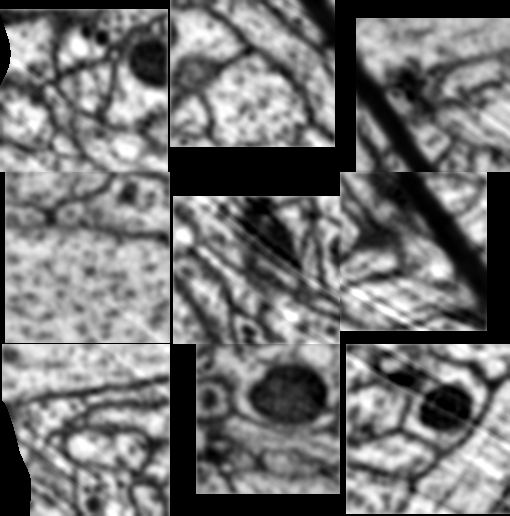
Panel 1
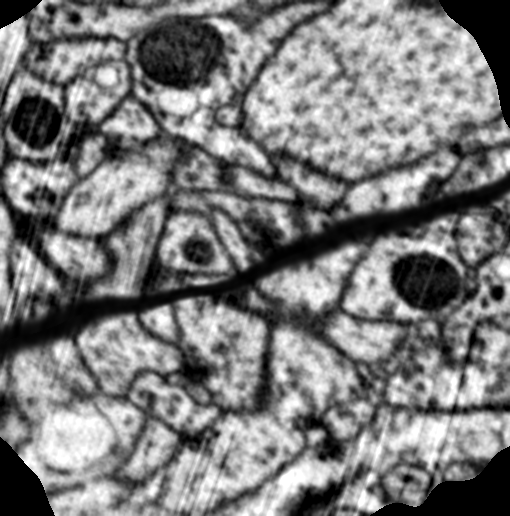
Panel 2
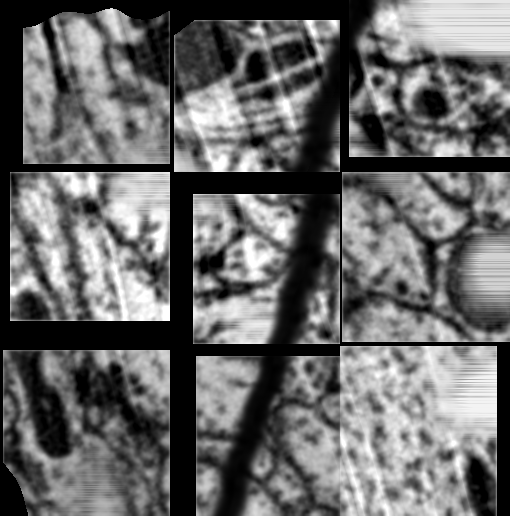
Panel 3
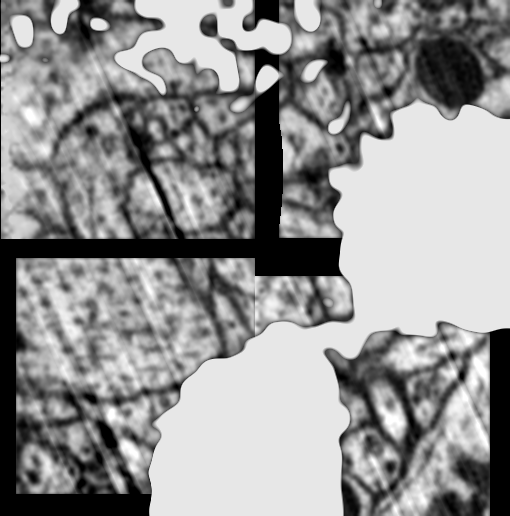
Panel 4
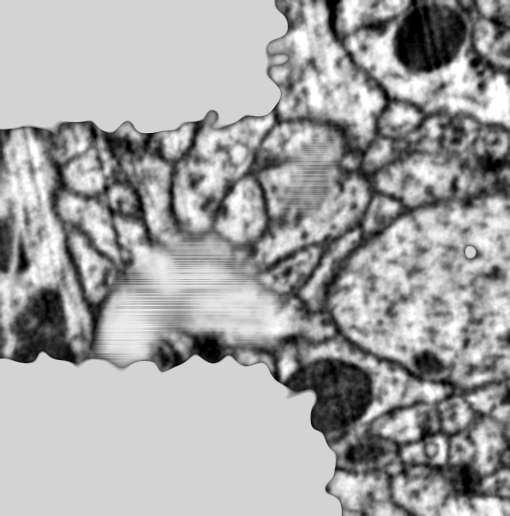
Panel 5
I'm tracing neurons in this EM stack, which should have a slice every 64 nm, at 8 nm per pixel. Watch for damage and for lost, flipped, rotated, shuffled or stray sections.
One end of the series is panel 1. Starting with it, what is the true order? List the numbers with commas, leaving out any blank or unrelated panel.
1, 2, 4, 5, 3

